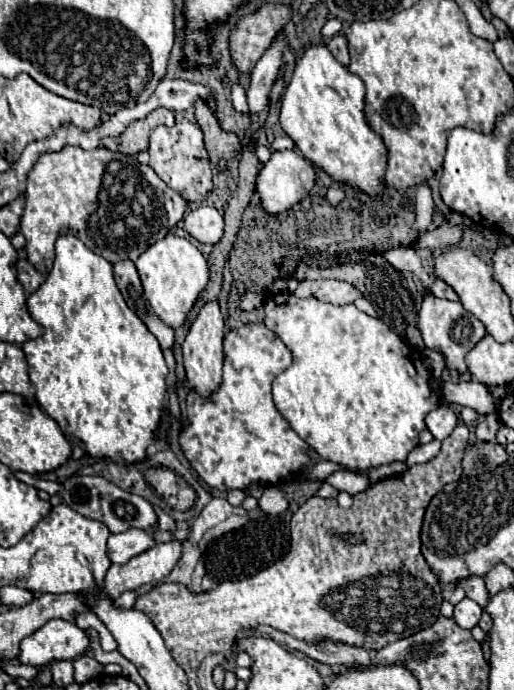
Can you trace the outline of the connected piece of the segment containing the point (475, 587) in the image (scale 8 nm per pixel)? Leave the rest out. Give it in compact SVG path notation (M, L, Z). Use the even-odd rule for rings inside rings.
M471 577L471 579L463 579L459 585L465 589L465 593L467 593L469 599L477 601L481 607L487 607L489 593L487 593L487 587L485 587L485 581L483 579Z

